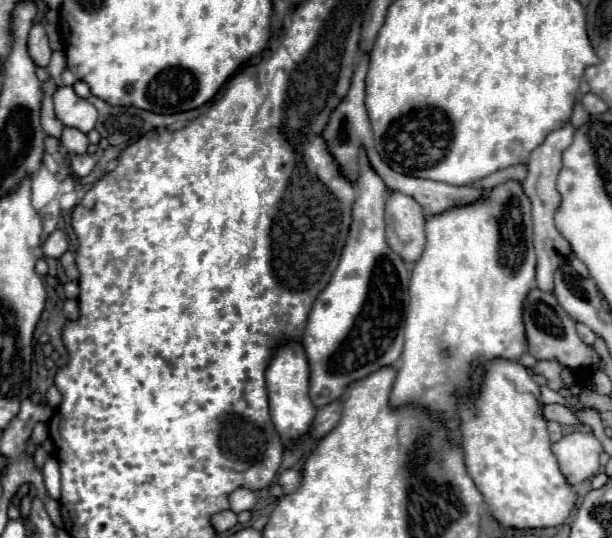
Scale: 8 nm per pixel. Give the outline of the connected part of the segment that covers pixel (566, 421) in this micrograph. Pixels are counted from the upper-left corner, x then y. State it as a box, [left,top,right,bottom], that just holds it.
[543,405,577,425]

